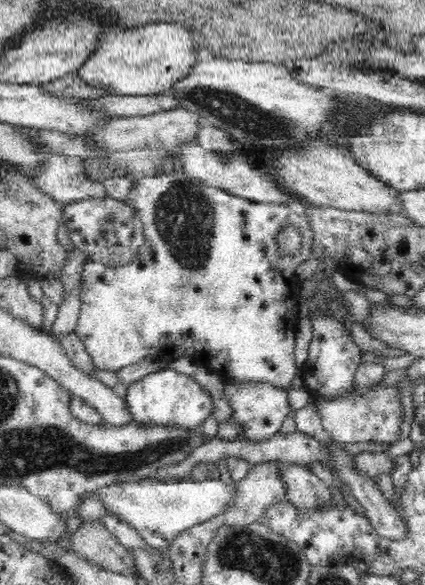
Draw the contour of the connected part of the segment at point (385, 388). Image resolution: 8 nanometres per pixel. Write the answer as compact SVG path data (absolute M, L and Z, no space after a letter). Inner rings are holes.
M377 384L365 392L357 386L349 392L332 397L318 397L315 405L322 419L322 426L329 432L333 440L339 443L381 442L391 444L401 440L403 436L403 422L405 422L405 408L399 398L399 386Z

